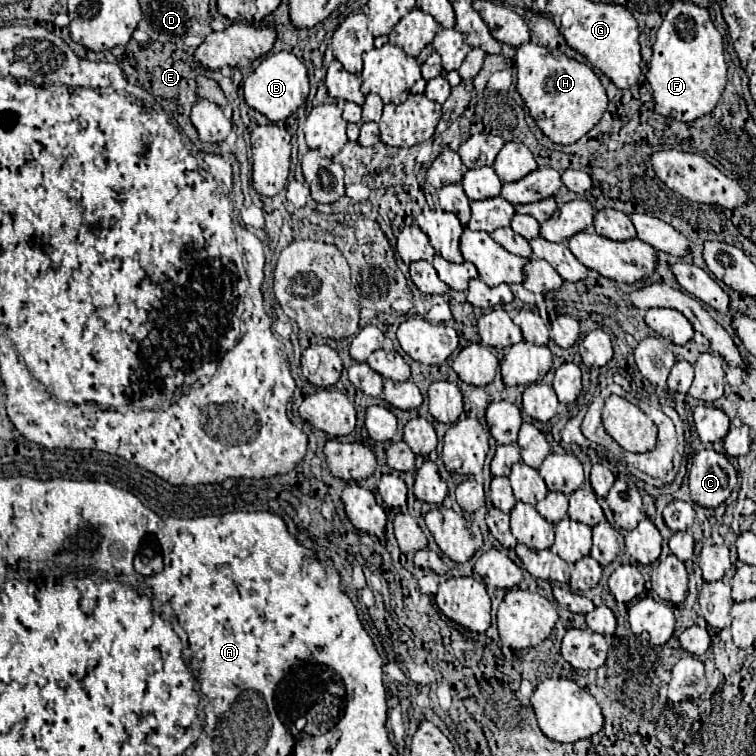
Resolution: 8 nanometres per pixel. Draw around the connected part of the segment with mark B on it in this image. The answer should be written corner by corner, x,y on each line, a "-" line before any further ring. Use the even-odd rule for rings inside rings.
278,52
260,62
260,66
242,84
244,100
250,108
264,114
270,122
280,122
294,114
308,98
308,70
292,52

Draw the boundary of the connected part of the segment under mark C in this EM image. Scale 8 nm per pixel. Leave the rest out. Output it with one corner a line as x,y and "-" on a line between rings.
708,448
692,458
688,480
694,504
716,508
732,494
736,486
736,468
730,464
726,454

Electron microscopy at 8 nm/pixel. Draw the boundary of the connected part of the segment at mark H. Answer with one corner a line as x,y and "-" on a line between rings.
524,42
516,52
516,90
524,98
530,114
540,130
556,144
574,144
588,134
608,106
606,90
594,70
560,50
542,48
534,42

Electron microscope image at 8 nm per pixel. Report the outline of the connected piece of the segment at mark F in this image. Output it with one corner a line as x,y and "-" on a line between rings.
694,2
672,4
656,32
652,50
654,56
646,78
652,86
654,110
666,118
682,122
692,122
712,112
726,86
726,60
724,42
710,20
710,12

